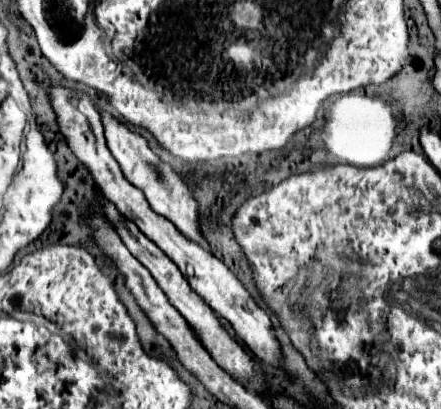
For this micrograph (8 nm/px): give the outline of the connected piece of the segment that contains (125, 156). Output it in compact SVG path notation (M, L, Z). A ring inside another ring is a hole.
M101 112L101 120L103 120L103 128L105 128L105 138L107 138L107 146L111 150L111 154L115 156L115 160L119 162L121 166L121 172L123 176L135 186L139 188L149 206L155 208L157 214L165 216L167 220L171 220L187 238L191 240L197 240L203 248L209 250L205 238L201 236L199 232L199 224L197 224L197 202L193 200L189 188L185 186L185 182L171 170L169 164L161 162L147 146L147 140L139 134L135 134L133 130L129 130L125 124L121 124L119 120L115 120L113 116Z

